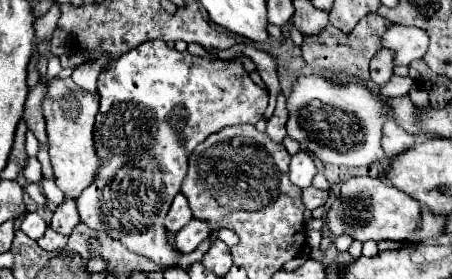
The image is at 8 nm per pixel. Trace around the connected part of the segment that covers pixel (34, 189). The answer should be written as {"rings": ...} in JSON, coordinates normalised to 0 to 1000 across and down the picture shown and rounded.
{"rings":[[[66,656],[55,674],[55,685],[62,692],[62,699],[69,706],[69,713],[84,735],[100,735],[104,724],[104,713],[100,699],[93,688],[93,677],[86,659],[80,656]]]}

